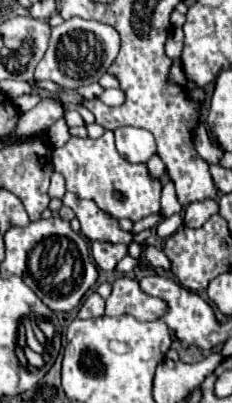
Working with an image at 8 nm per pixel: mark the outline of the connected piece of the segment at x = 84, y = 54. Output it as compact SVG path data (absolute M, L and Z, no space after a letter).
M72 17L52 29L48 51L44 59L38 63L34 71L34 79L36 81L50 79L64 89L76 89L82 85L90 85L106 73L108 65L116 59L118 49L120 49L120 37L116 29L112 29L110 25L100 25L98 21L86 21L80 17Z

